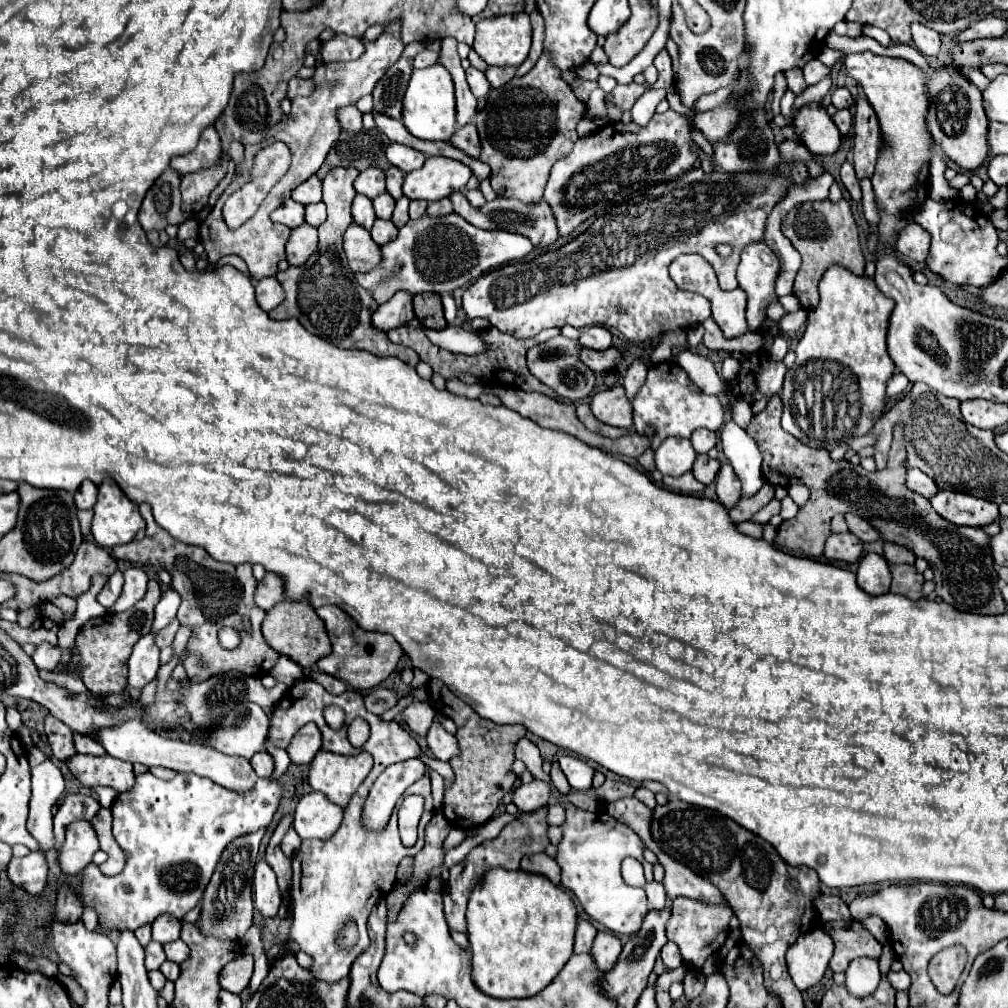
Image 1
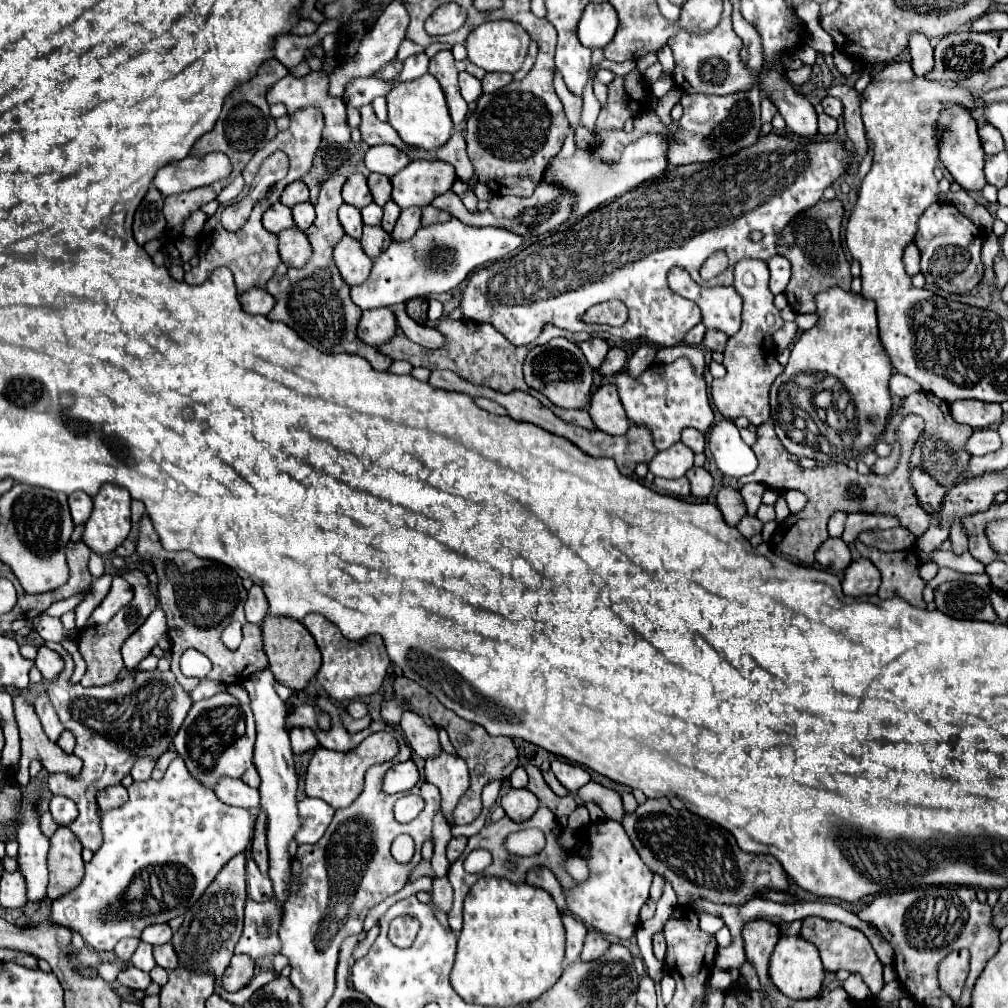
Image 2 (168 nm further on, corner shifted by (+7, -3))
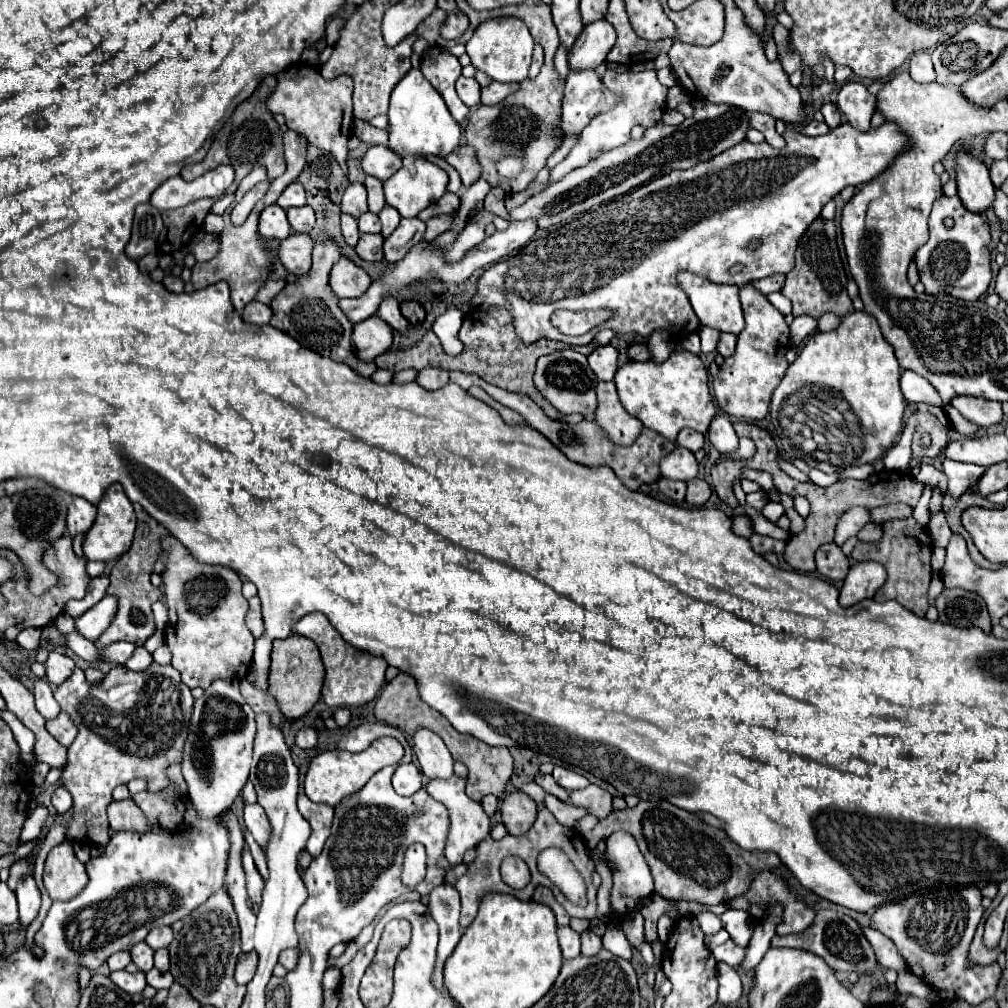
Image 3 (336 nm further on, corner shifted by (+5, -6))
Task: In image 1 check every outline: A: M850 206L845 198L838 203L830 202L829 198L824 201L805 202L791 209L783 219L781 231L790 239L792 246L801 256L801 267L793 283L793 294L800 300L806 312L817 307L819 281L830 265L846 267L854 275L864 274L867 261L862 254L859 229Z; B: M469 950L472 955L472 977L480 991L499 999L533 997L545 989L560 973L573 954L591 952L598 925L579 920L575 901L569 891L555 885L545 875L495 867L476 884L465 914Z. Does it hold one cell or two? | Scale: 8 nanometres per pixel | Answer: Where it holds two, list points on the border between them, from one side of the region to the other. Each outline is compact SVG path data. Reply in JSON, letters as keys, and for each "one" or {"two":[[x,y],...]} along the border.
{"A":"one","B":{"two":[[578,921],[575,926],[574,942],[572,945],[574,953]]}}

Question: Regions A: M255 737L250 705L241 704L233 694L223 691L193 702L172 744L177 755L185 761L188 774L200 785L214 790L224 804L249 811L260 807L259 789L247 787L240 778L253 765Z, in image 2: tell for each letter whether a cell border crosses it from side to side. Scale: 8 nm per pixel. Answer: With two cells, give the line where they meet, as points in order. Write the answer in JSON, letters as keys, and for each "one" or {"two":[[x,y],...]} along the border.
{"A":{"two":[[239,779],[224,776],[214,789]]}}

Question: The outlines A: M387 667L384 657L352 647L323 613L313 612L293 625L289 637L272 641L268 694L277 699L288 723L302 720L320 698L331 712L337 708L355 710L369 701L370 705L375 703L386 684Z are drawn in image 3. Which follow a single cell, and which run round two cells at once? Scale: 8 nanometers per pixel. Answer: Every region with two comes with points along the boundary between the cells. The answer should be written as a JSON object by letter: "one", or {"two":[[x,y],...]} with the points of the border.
{"A":{"two":[[292,633],[297,632],[306,636],[318,649],[325,672],[320,690],[322,697]]}}

